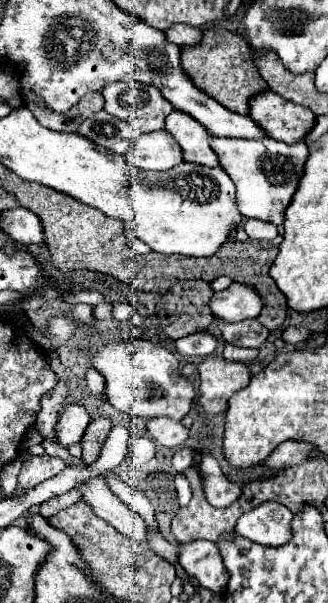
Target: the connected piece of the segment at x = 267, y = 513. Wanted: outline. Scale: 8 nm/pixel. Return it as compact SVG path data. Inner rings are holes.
M266 502L246 512L236 522L234 532L258 544L284 546L286 542L290 542L290 522L292 512L286 506L278 502Z

